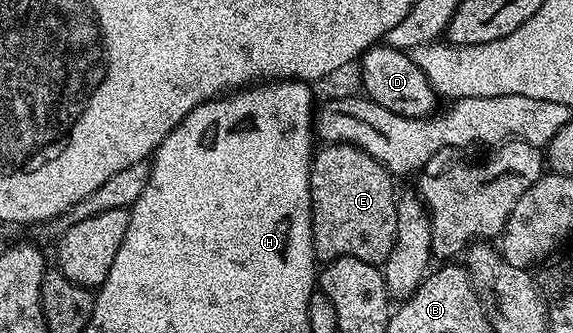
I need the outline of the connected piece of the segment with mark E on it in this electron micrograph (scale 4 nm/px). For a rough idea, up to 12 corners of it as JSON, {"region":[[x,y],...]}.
{"region":[[356,145],[311,163],[320,262],[386,261],[393,174]]}

